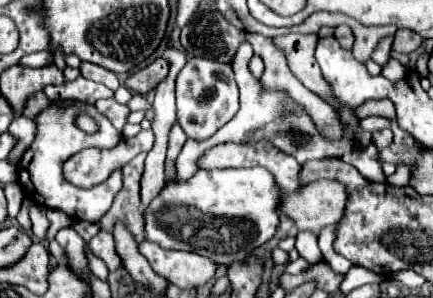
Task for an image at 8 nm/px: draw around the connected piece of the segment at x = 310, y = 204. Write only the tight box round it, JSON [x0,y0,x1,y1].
[280,179,346,233]

